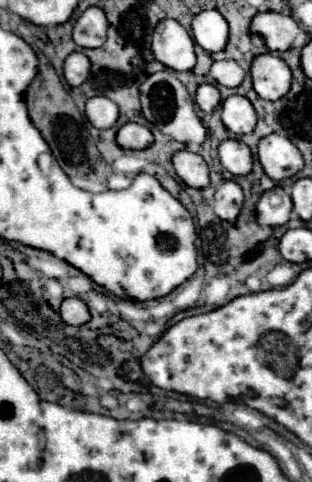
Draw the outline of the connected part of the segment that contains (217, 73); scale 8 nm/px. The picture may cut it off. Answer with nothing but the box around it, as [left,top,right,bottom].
[211,59,245,87]

